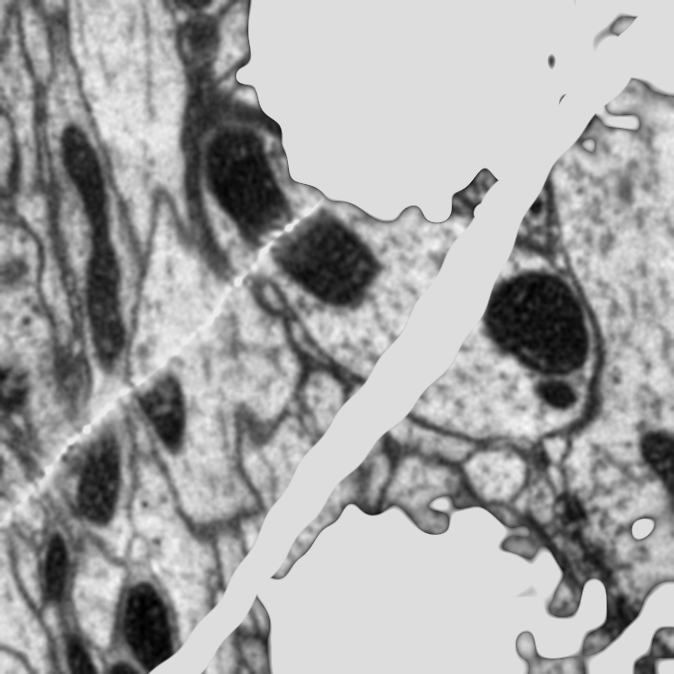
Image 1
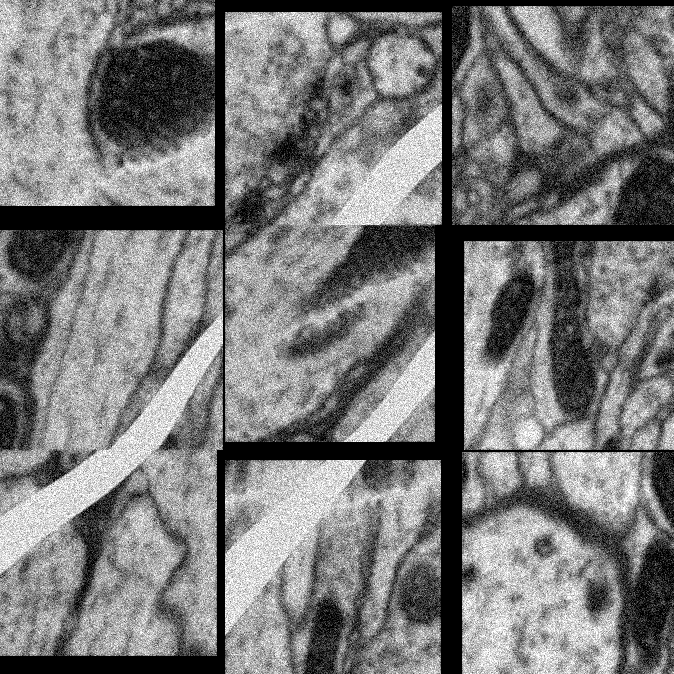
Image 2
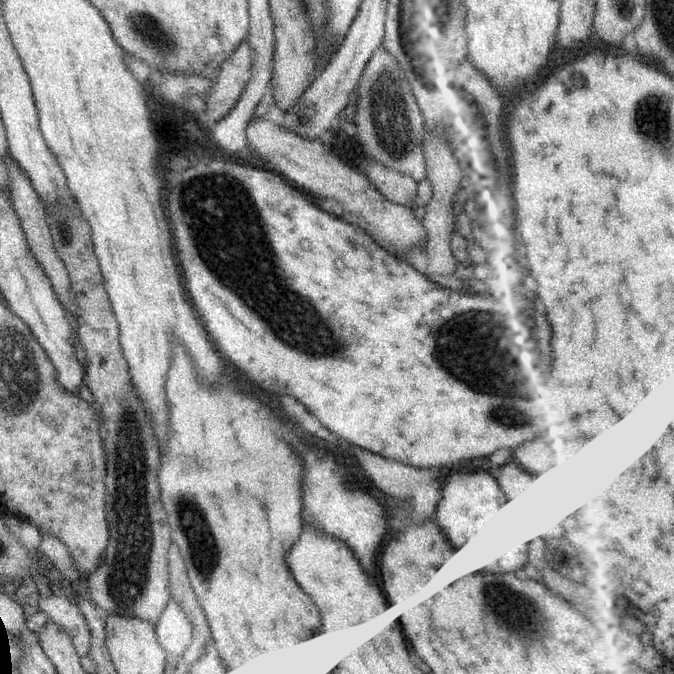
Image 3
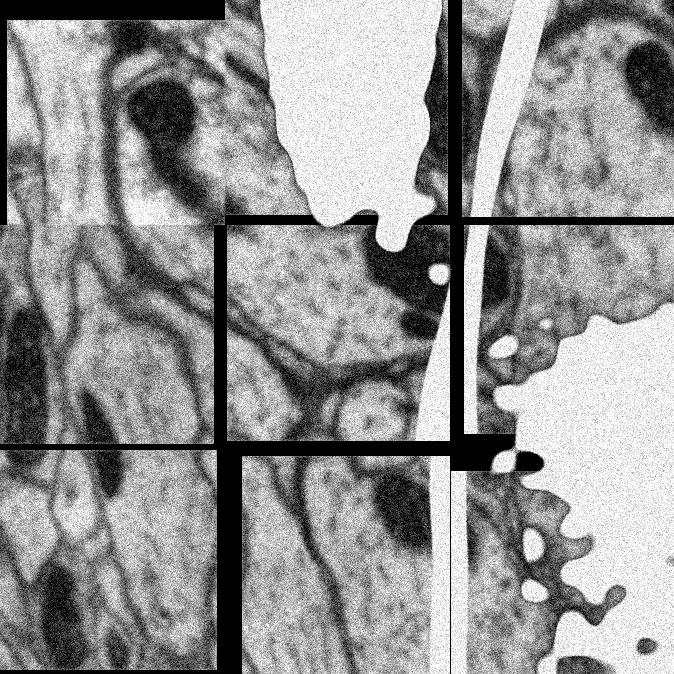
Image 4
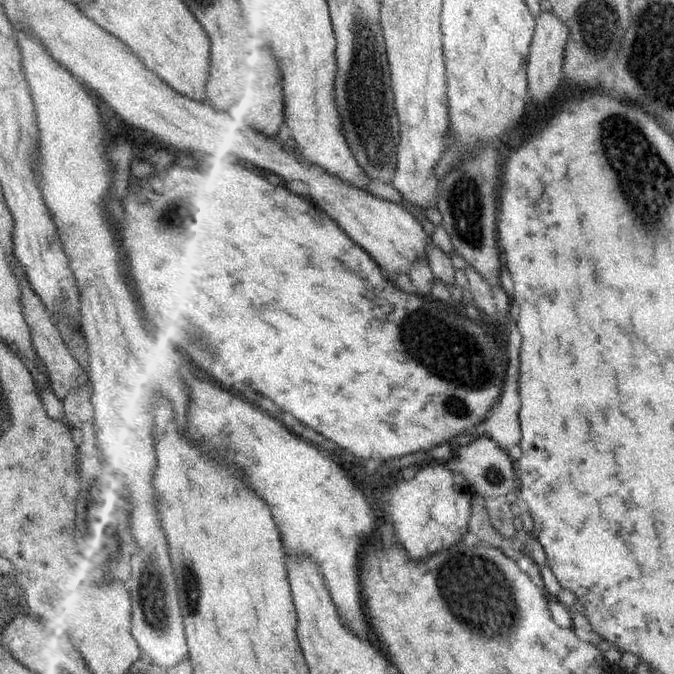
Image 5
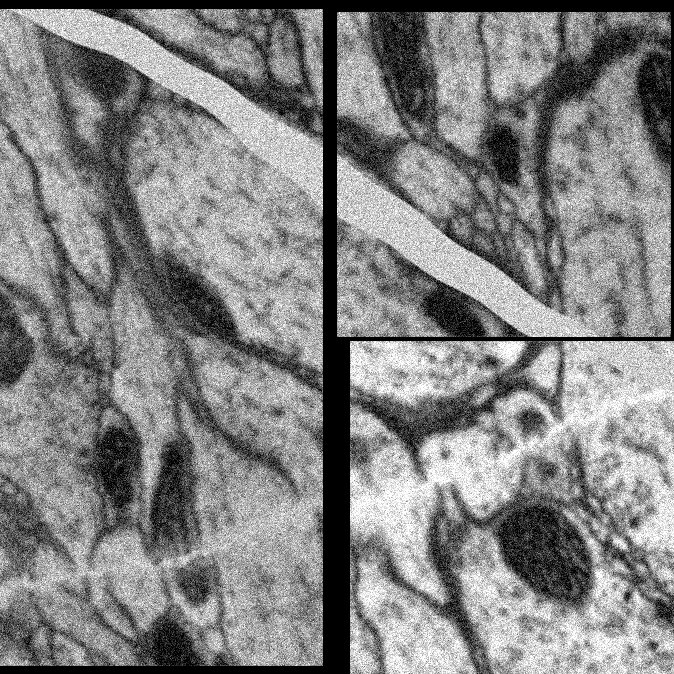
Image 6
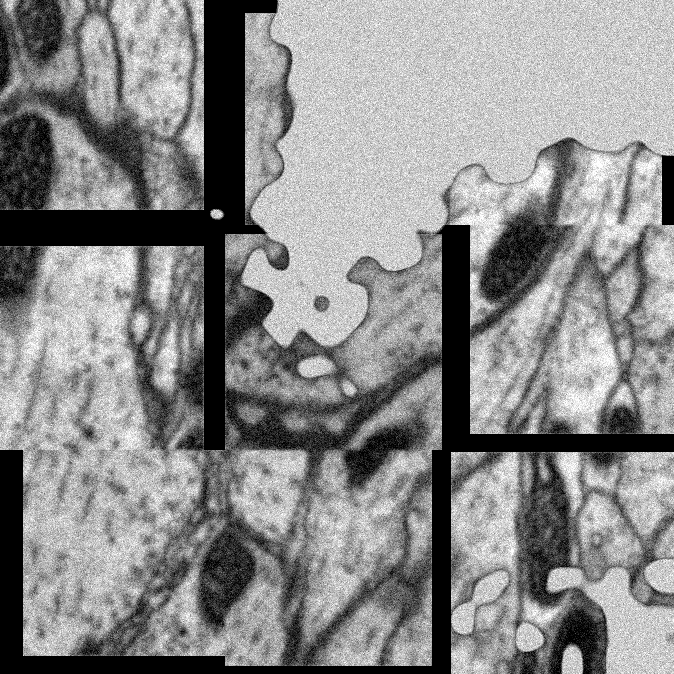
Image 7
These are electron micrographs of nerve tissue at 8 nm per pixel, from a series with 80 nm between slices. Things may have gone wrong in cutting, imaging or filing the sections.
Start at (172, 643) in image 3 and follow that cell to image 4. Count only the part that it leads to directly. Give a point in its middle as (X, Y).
(77, 508)

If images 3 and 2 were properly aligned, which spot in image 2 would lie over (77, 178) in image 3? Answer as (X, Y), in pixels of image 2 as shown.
(123, 386)

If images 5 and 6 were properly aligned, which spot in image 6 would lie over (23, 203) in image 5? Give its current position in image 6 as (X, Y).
(40, 150)

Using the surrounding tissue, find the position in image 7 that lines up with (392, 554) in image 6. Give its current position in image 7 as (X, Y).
(362, 555)

